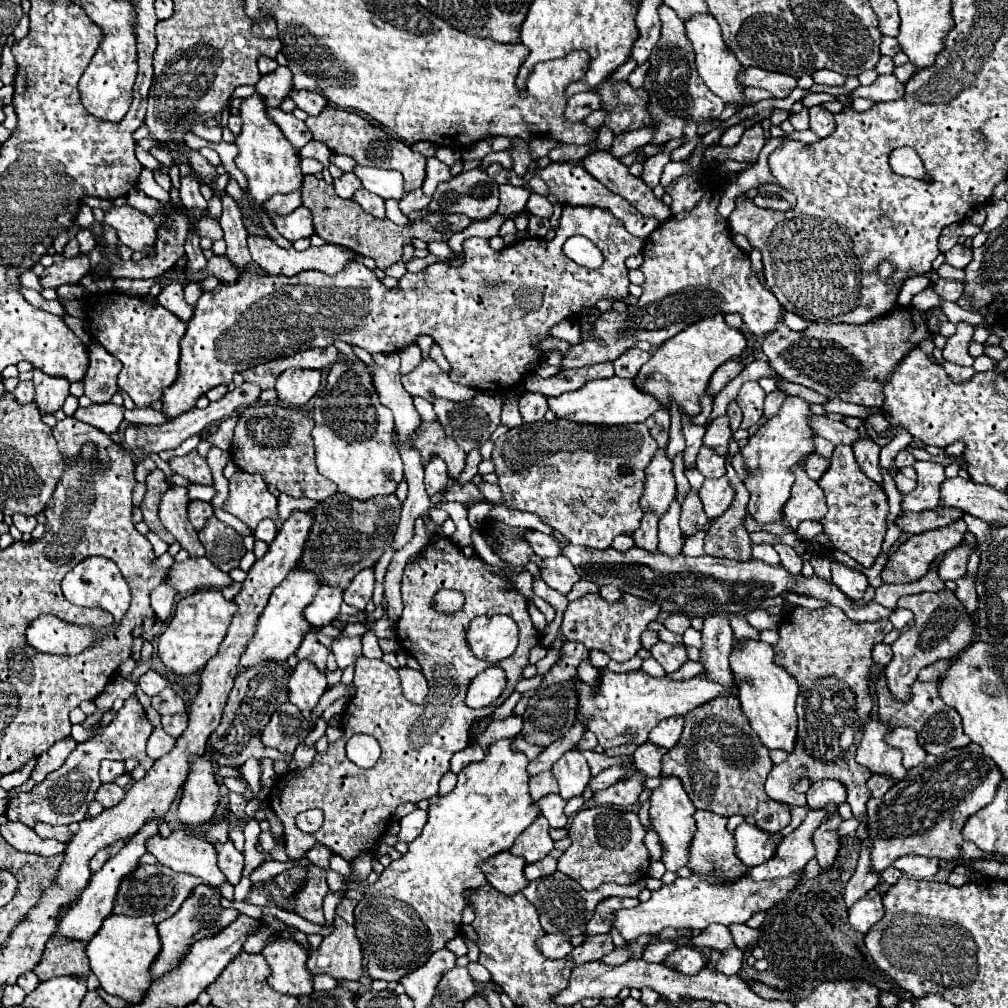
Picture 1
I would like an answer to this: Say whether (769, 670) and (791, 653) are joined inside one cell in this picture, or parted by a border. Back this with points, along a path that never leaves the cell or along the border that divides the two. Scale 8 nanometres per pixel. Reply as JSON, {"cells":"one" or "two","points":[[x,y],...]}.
{"cells":"two","points":[[773,646],[775,661],[795,677],[800,687],[796,700],[798,727],[794,746]]}

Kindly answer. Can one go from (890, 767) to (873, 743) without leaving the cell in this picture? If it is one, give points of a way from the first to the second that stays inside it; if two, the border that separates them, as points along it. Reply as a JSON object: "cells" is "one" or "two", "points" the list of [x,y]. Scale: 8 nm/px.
{"cells":"one","points":[[881,768]]}

